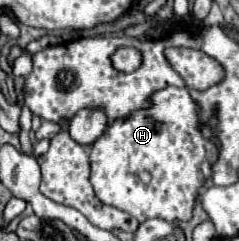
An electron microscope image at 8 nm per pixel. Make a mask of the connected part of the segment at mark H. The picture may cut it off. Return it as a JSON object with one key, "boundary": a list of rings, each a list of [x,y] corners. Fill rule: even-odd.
{"boundary":[[[166,86],[154,92],[150,98],[152,106],[134,110],[122,122],[106,126],[102,136],[90,146],[90,182],[96,196],[110,206],[116,206],[132,214],[138,222],[148,218],[162,218],[166,222],[188,222],[196,204],[198,190],[212,176],[212,166],[218,160],[218,146],[214,140],[206,140],[200,134],[198,106],[190,98],[186,88]]]}

